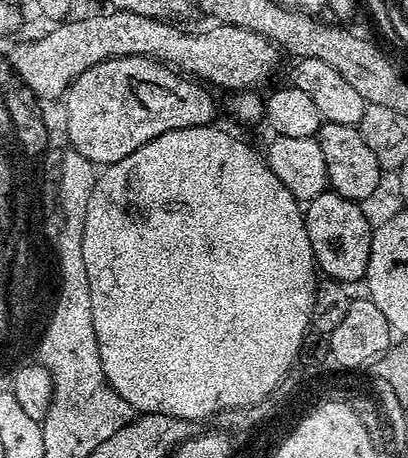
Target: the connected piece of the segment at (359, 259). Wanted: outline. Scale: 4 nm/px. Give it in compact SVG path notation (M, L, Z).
M327 190L308 201L304 208L304 215L308 238L312 242L312 250L314 251L314 263L320 269L321 275L332 280L338 280L340 283L346 283L349 286L354 286L357 280L358 283L365 281L372 229L364 218L361 203L344 198L332 190Z

